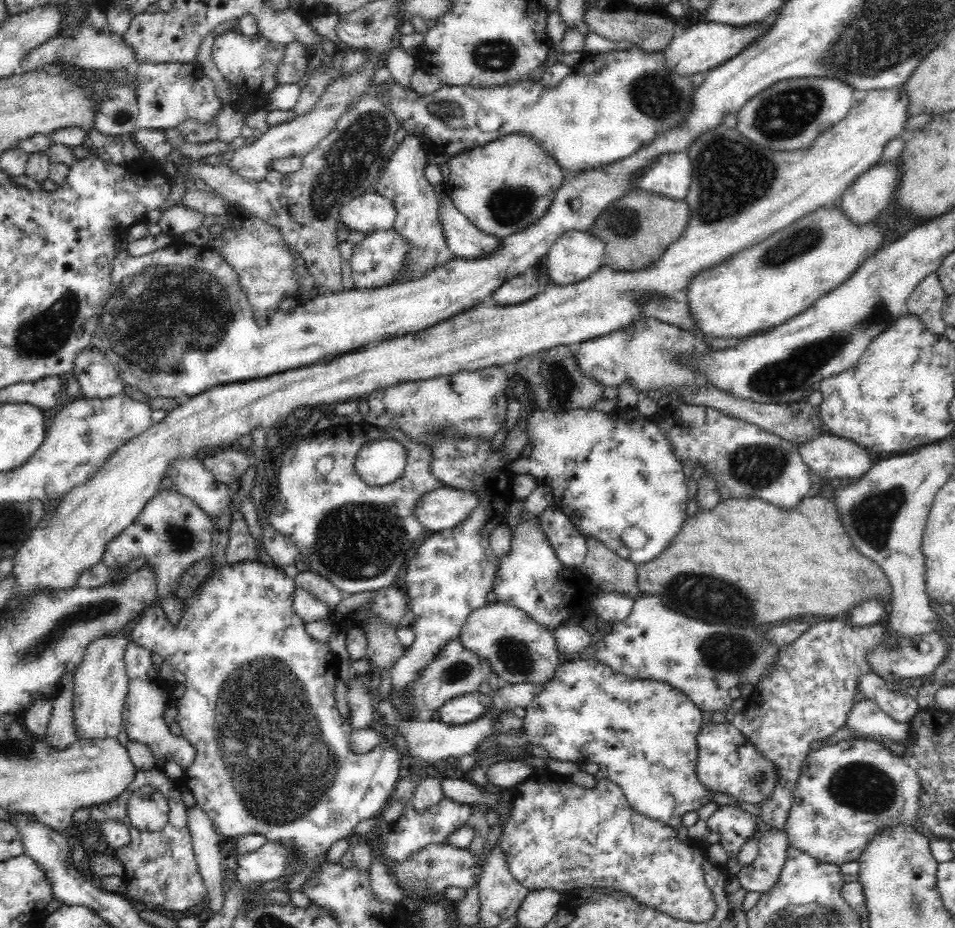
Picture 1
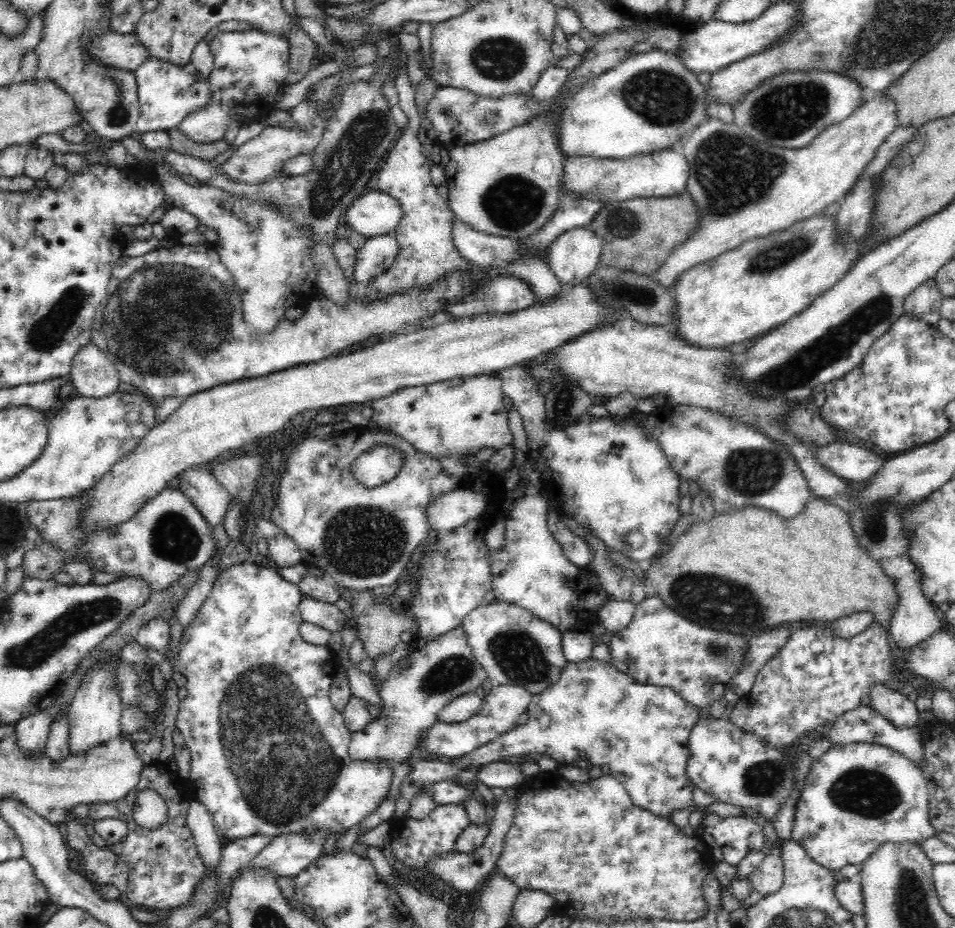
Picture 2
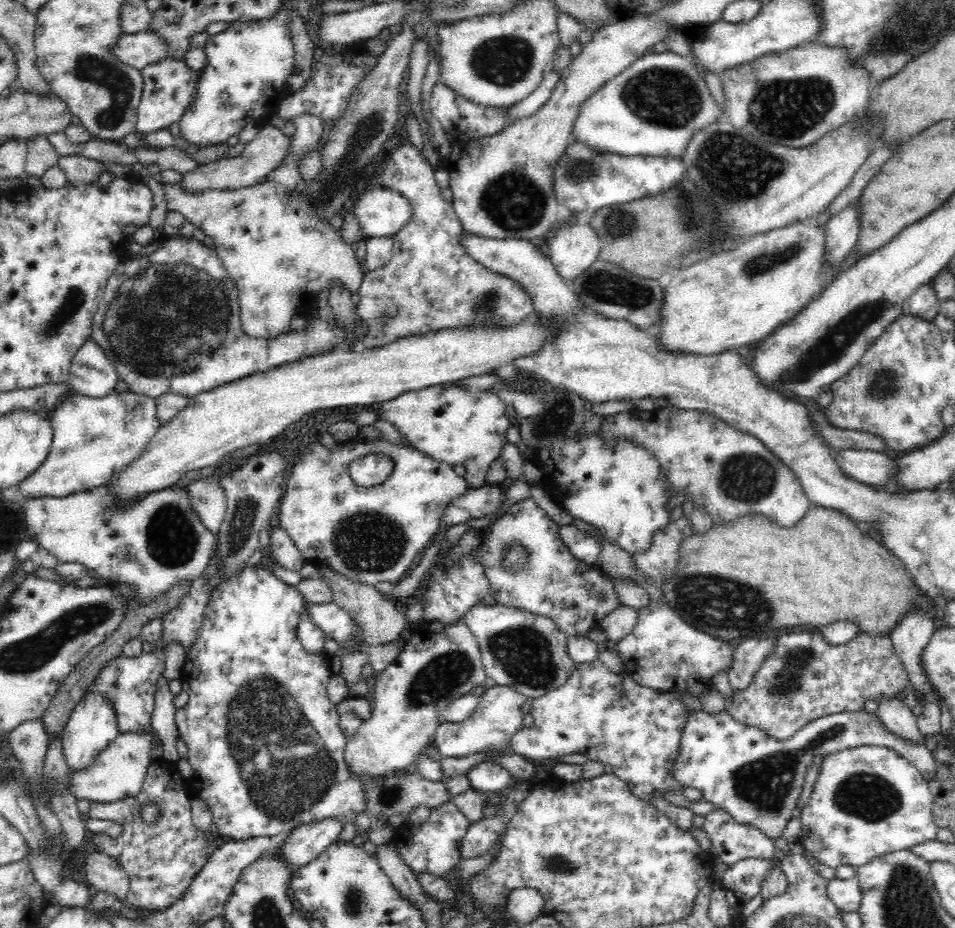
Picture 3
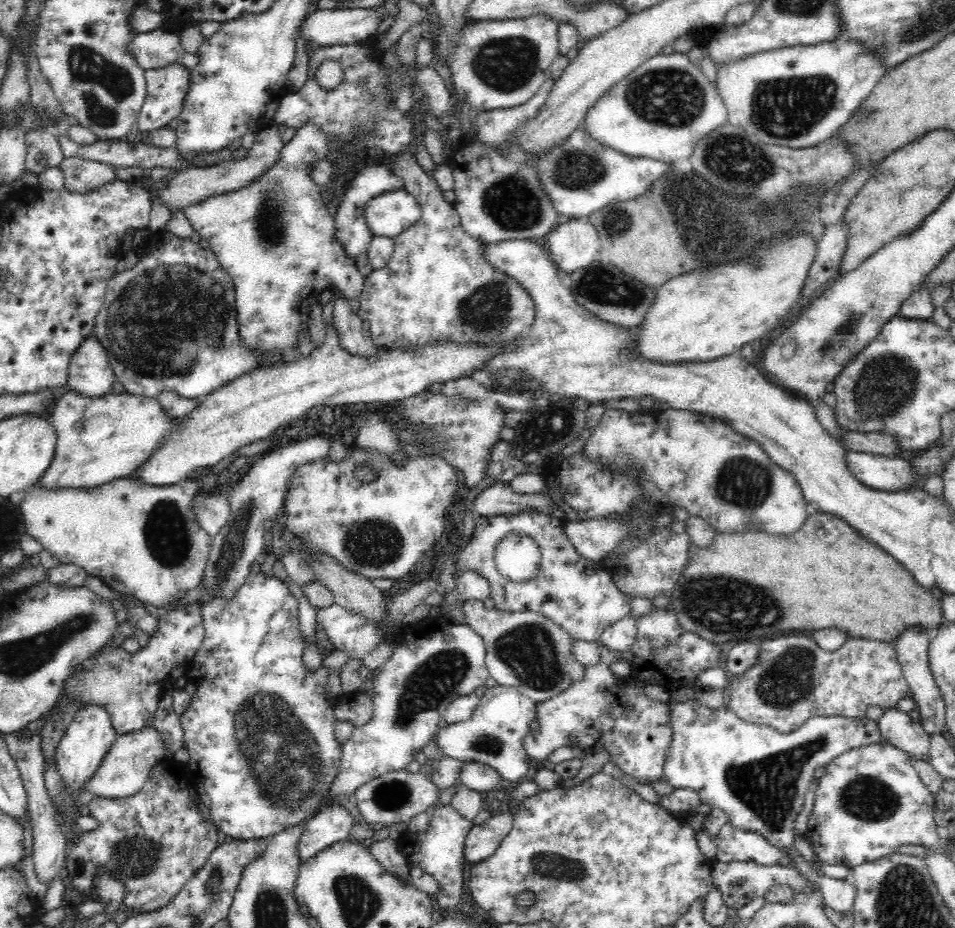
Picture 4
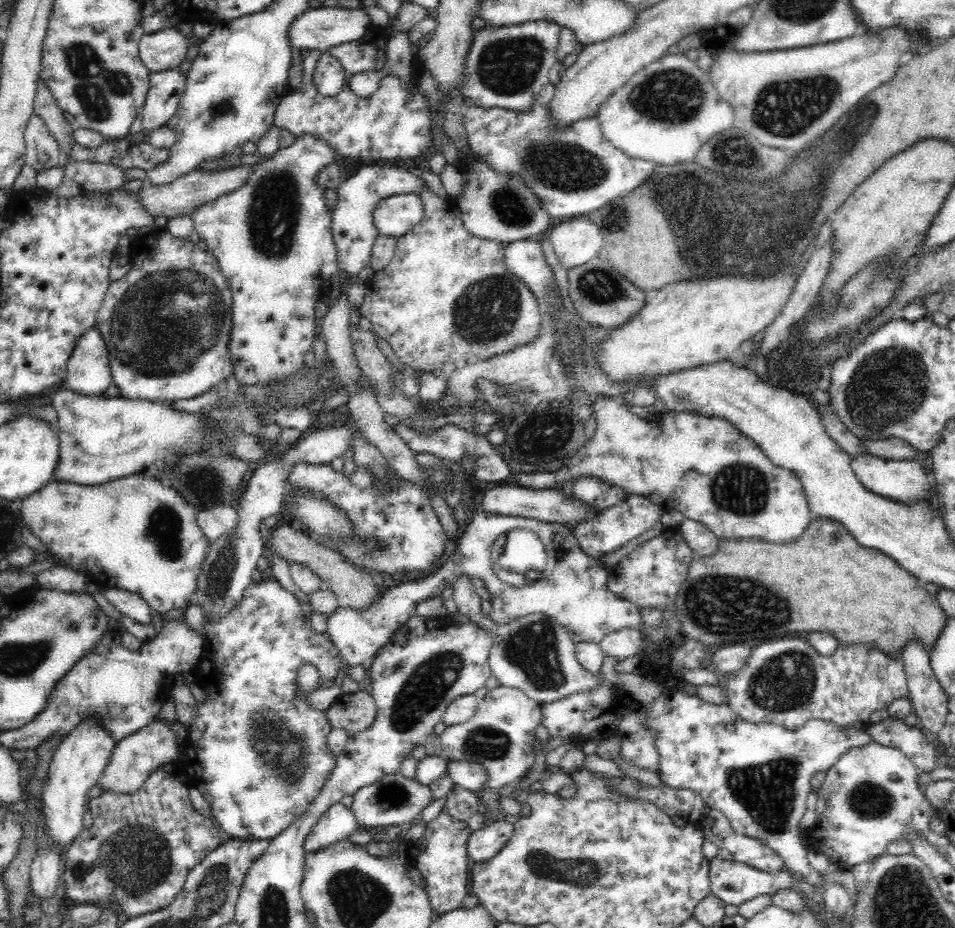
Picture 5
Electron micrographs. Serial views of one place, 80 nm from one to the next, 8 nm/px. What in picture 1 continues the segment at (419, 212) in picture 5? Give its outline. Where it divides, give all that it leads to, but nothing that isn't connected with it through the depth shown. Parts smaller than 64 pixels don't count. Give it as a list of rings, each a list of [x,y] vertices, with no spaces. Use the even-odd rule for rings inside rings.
[[[374,190],[347,202],[339,213],[340,221],[346,224],[348,230],[358,230],[365,235],[390,230],[397,219],[393,200]]]

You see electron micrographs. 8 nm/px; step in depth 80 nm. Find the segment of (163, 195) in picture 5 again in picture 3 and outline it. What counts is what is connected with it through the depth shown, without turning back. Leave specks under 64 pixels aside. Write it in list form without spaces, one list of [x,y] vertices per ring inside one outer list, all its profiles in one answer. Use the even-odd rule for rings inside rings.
[[[273,125],[262,127],[252,142],[244,148],[244,153],[236,158],[226,158],[200,165],[182,177],[179,184],[184,193],[204,193],[210,190],[234,191],[261,184],[270,172],[279,168],[280,162],[289,152],[291,138],[281,134]]]

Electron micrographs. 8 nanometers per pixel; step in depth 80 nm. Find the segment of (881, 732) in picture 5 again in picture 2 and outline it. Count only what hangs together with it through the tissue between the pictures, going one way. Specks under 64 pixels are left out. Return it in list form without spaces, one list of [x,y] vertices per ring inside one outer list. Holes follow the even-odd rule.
[[[874,685],[871,688],[871,706],[886,718],[896,728],[917,727],[919,713],[908,697],[903,697],[898,691],[893,691],[884,685]]]

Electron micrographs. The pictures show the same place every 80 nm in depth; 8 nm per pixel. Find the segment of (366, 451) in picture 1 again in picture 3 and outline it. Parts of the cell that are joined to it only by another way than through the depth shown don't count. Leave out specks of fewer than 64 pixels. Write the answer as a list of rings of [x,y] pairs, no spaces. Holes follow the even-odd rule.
[[[369,454],[353,460],[349,464],[349,473],[354,484],[370,488],[392,474],[392,459]]]

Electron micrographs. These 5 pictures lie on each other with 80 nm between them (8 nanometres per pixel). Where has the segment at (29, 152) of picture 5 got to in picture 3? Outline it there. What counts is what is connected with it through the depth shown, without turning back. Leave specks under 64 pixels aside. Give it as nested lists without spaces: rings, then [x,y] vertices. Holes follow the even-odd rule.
[[[48,135],[34,136],[27,141],[26,175],[40,177],[48,168],[58,165],[60,155],[48,141]]]

